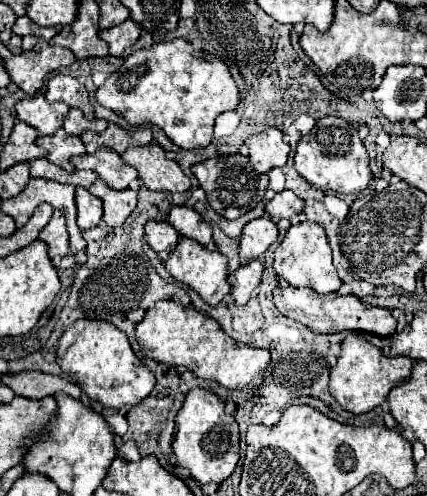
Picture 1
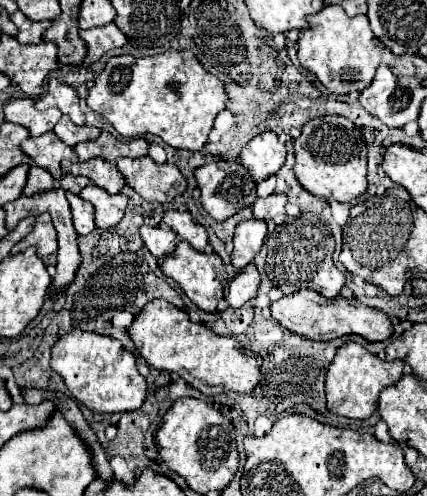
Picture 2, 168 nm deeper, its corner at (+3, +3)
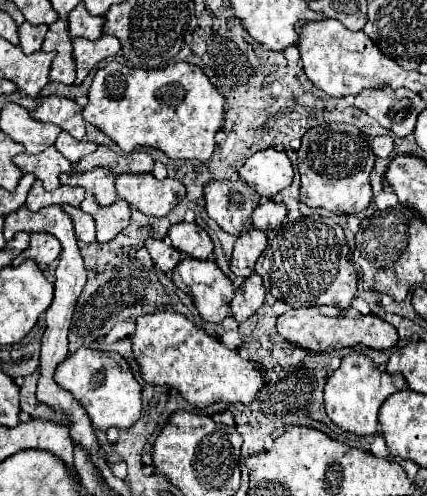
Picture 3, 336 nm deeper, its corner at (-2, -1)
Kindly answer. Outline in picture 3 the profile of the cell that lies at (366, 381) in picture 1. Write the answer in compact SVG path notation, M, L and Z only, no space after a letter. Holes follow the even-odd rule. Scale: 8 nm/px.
M353 351L347 357L343 357L339 369L333 371L331 377L327 377L325 411L329 419L343 431L349 431L355 435L373 435L377 431L379 407L389 395L401 389L405 389L405 379L399 373L389 375L387 371L379 371L367 355Z

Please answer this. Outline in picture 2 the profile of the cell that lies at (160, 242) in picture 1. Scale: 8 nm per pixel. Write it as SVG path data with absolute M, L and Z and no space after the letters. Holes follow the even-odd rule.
M144 225L140 229L140 235L142 235L144 245L156 259L164 259L166 255L170 255L178 243L178 237L172 233L172 229L164 225L156 225L156 227Z

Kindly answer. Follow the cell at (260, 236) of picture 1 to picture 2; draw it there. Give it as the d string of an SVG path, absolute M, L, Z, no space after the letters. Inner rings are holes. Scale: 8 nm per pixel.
M248 219L236 225L234 233L234 249L232 249L232 265L236 269L244 269L244 265L252 263L266 237L266 223L260 219Z

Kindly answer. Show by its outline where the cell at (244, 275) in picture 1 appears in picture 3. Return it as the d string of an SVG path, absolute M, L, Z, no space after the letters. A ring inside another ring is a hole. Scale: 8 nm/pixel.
M253 273L235 291L235 297L231 301L231 315L235 317L235 321L243 323L247 317L251 317L263 305L263 299L265 299L263 281L261 281L261 277L257 273Z

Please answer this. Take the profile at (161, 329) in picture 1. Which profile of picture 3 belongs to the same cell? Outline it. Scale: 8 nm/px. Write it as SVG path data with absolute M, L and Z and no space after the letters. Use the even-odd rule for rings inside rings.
M157 311L153 315L139 317L131 343L143 381L175 387L181 397L197 409L205 409L217 401L249 405L263 387L263 373L257 363L251 363L237 351L227 349L221 341L195 327L177 311Z

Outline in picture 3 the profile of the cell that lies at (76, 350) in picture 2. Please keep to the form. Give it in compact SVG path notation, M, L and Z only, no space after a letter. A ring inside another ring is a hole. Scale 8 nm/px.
M81 347L57 367L55 381L83 405L93 429L127 429L141 415L141 385L135 381L129 363L119 353L105 353Z

